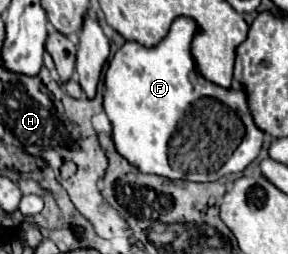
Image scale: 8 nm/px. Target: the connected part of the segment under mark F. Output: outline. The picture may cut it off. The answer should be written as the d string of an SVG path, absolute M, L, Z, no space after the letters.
M189 17L173 21L169 35L155 47L147 49L135 41L127 41L109 61L105 71L103 107L113 125L111 137L117 153L127 159L141 173L161 175L167 179L185 181L217 181L229 173L241 173L257 155L263 145L263 133L255 129L247 109L243 89L223 89L201 77L191 57L191 37L197 25Z

